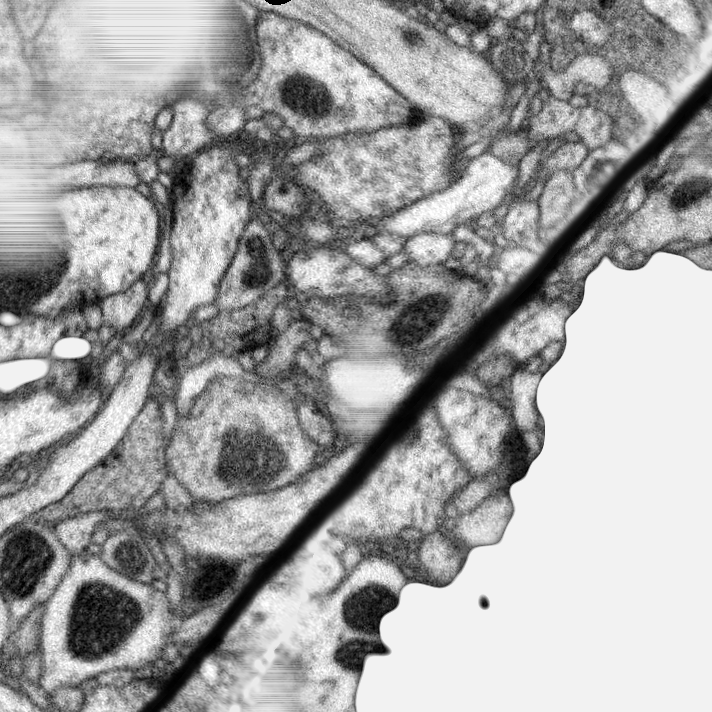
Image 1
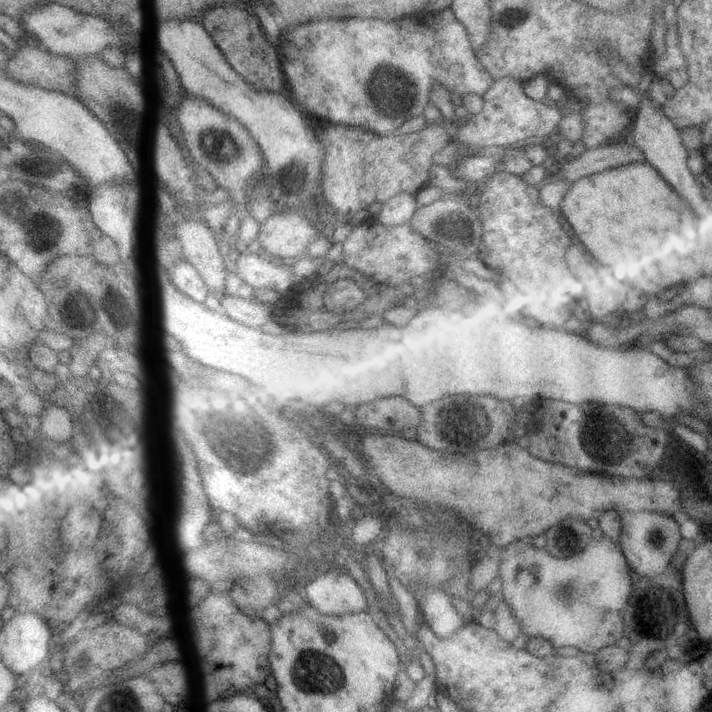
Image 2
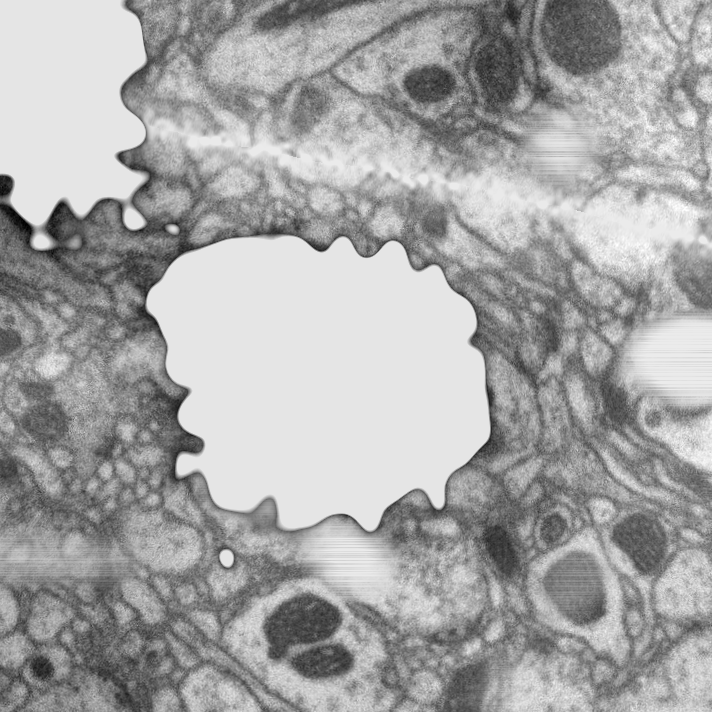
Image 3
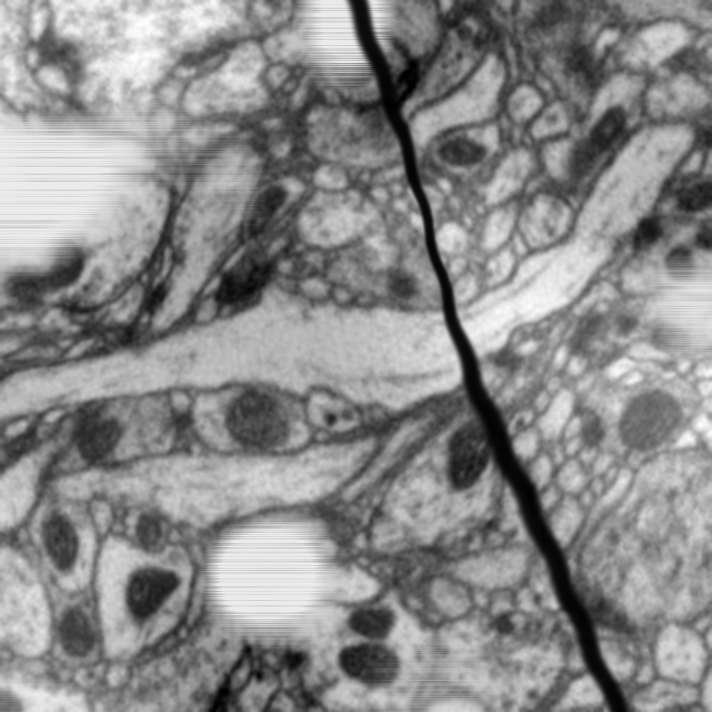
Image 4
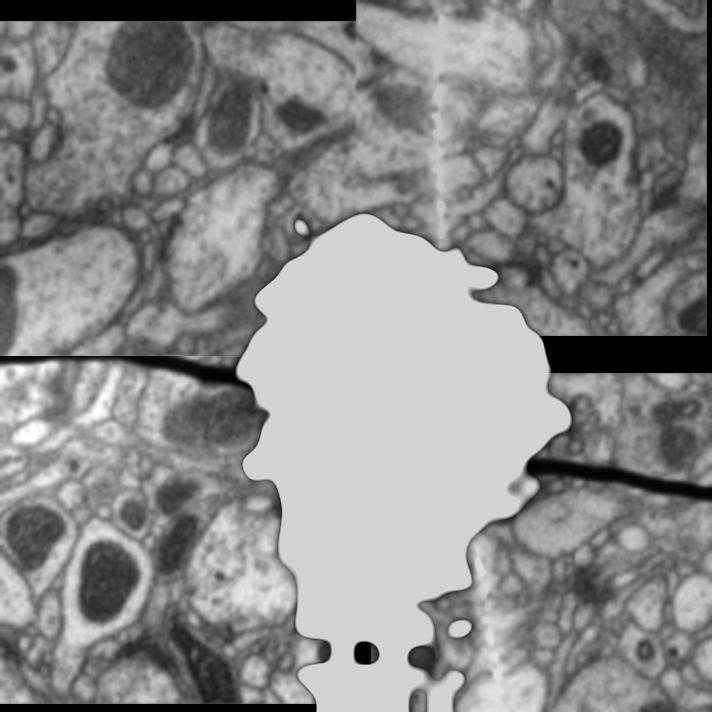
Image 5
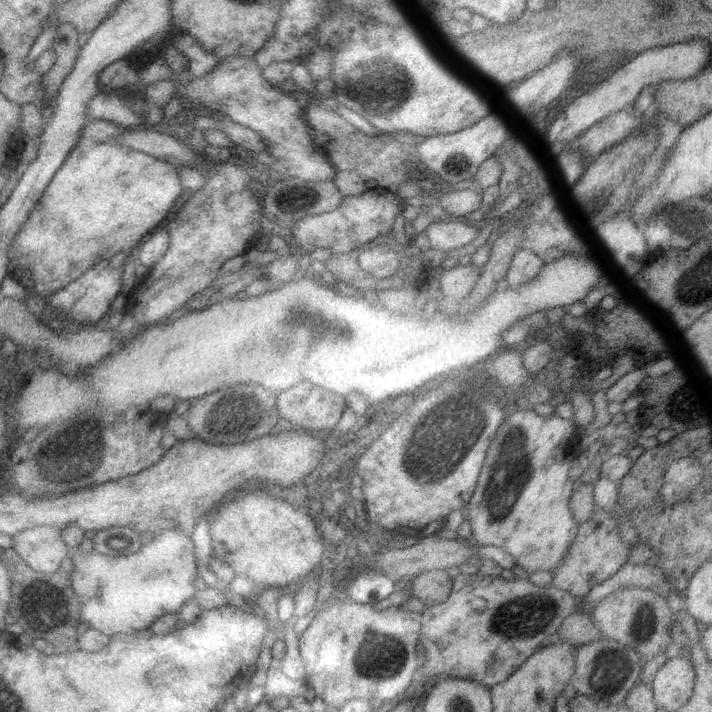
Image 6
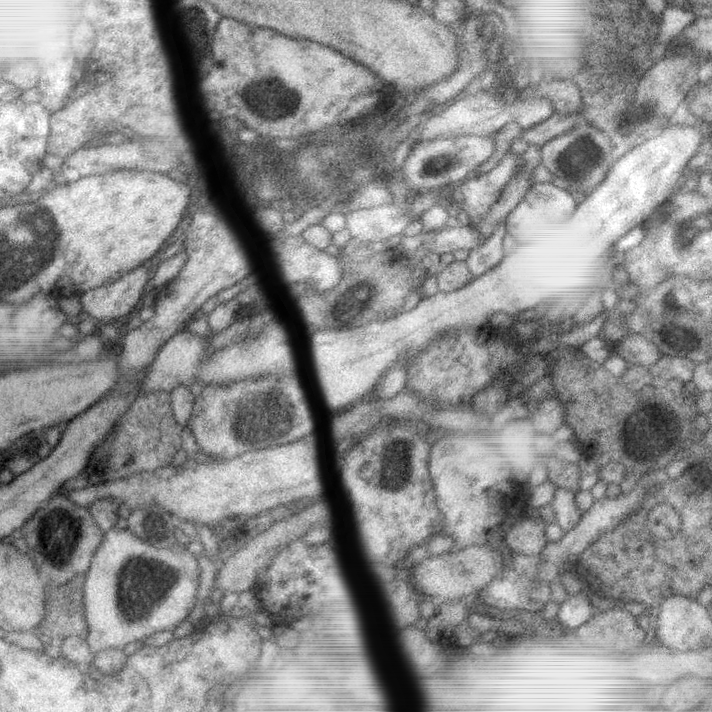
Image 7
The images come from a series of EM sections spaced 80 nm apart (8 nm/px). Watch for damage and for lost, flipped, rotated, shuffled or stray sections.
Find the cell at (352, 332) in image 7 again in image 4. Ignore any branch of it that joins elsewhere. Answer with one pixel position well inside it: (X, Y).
(388, 360)

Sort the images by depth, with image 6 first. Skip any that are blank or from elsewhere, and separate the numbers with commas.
6, 2, 4, 7, 1, 3, 5

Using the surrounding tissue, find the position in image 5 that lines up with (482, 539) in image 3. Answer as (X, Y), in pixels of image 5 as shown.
(207, 526)

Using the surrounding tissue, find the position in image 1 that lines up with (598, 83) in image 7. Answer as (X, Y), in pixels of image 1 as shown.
(619, 109)

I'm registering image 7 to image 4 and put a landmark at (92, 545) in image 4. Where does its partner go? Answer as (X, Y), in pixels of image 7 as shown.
(90, 542)

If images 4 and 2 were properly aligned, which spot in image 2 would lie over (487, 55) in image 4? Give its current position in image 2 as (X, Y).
(199, 36)

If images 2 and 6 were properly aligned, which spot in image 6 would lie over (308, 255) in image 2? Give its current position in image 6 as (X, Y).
(427, 215)

